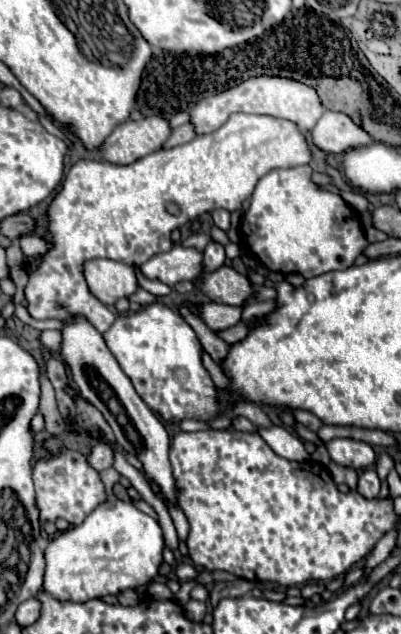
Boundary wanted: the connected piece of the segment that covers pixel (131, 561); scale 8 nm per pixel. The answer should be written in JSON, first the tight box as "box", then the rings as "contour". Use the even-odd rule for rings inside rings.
{"box":[44,499,164,603],"contour":[[[108,499],[100,503],[80,525],[68,527],[58,537],[50,539],[44,549],[46,569],[44,569],[44,591],[56,597],[58,601],[86,603],[92,599],[102,599],[104,595],[118,595],[126,589],[138,589],[150,583],[162,565],[164,539],[158,521],[142,511],[138,511],[132,503],[120,499]]]}

